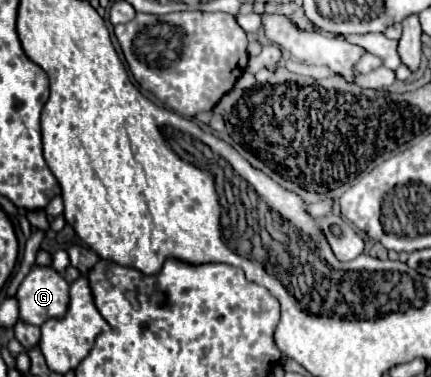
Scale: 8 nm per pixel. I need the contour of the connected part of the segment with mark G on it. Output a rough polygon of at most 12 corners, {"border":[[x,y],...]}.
{"border":[[33,266],[17,290],[19,320],[63,318],[69,284]]}

